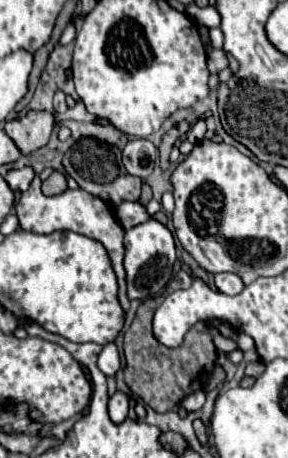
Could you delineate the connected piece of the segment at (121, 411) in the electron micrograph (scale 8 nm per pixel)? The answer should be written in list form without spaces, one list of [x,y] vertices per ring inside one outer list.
[[[115,391],[115,395],[111,395],[109,399],[109,417],[113,423],[121,423],[125,421],[129,411],[129,397],[123,391]]]

